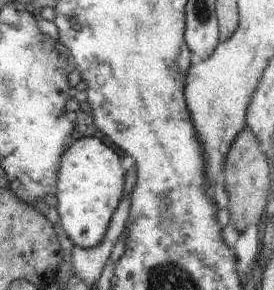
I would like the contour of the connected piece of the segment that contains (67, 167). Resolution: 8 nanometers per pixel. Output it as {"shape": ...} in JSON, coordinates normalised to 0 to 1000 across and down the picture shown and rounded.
{"shape":[[[350,476],[277,479],[234,521],[219,555],[201,676],[212,686],[219,766],[248,821],[292,855],[354,852],[387,807],[453,655],[453,586],[438,538]]]}

